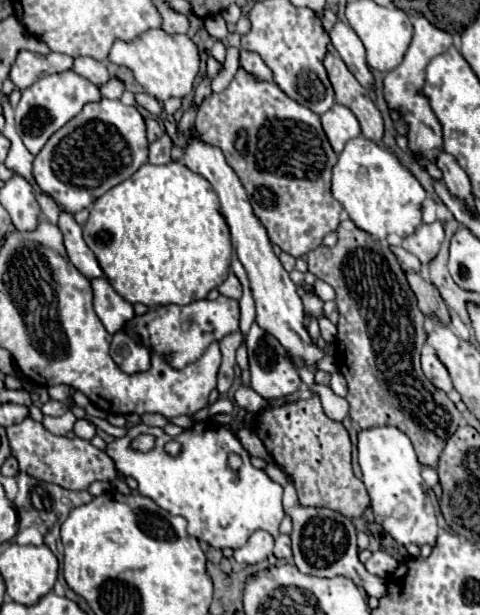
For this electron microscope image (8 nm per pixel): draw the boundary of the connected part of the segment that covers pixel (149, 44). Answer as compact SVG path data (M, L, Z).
M152 29L138 39L124 43L116 41L110 51L110 61L128 67L136 81L148 91L148 95L166 101L168 97L186 97L194 89L194 81L200 73L200 51L186 35L168 35L162 29Z

